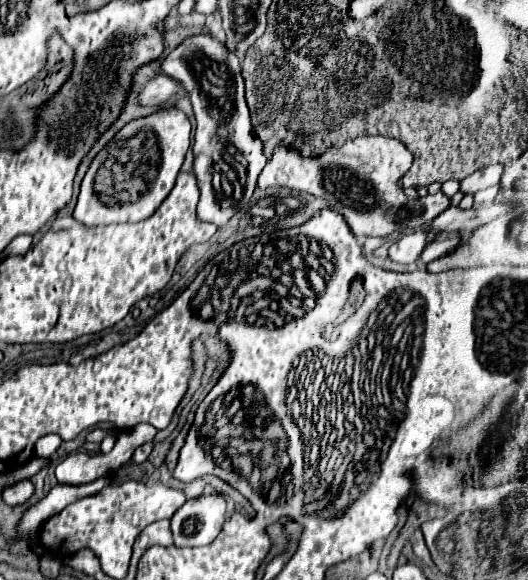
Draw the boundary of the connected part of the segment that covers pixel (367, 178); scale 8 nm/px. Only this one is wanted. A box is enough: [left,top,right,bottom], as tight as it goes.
[258,135,450,239]

